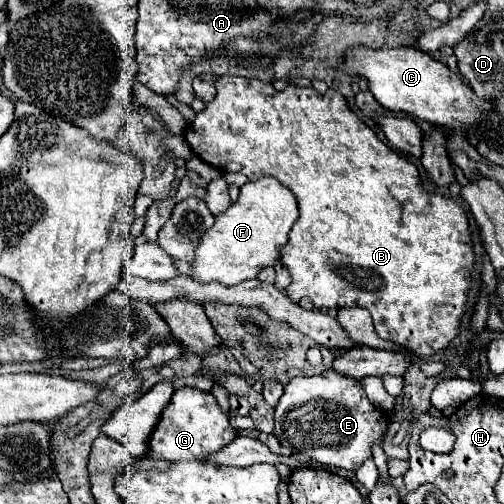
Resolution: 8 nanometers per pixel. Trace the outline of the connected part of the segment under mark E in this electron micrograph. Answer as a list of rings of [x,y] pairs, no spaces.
[[[327,370],[319,376],[297,376],[285,386],[285,394],[281,396],[275,408],[275,436],[281,442],[283,454],[301,454],[319,464],[343,468],[355,472],[365,460],[373,458],[373,444],[385,436],[389,418],[387,412],[373,406],[367,400],[367,394],[359,380],[337,374],[335,370]]]

